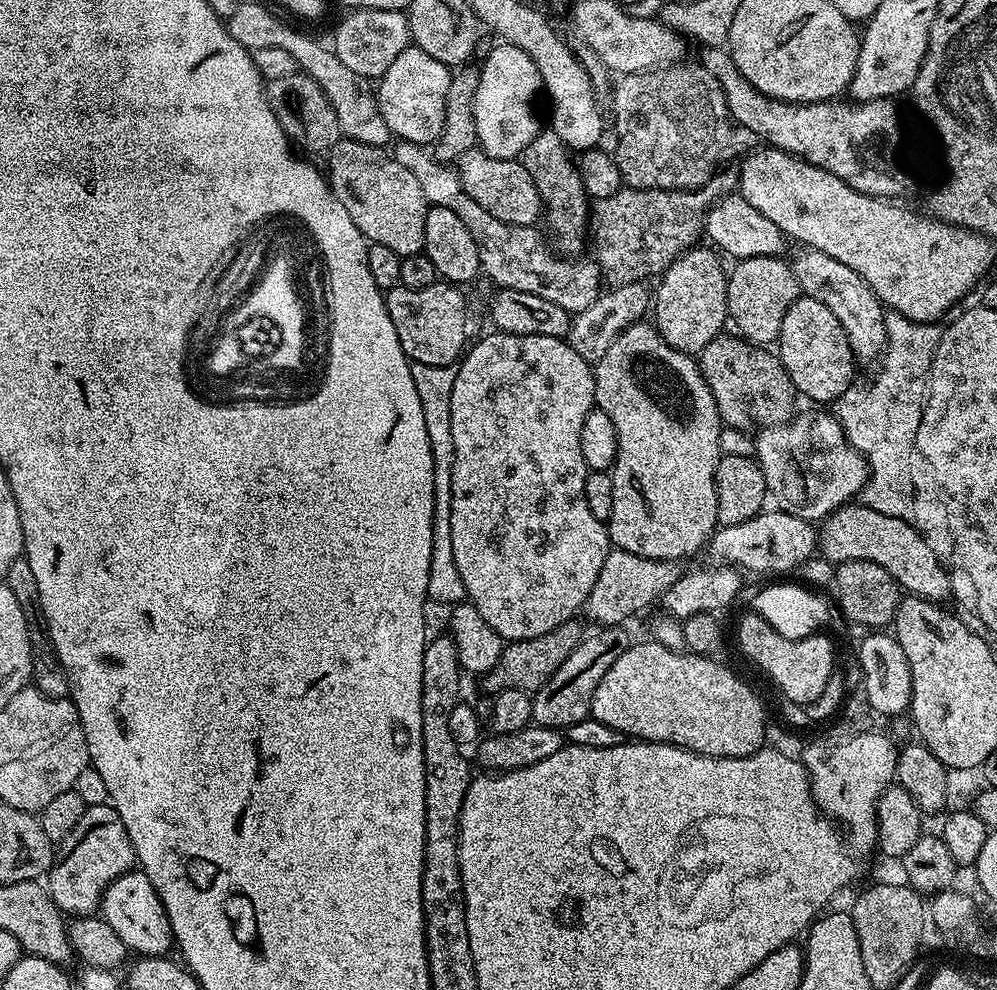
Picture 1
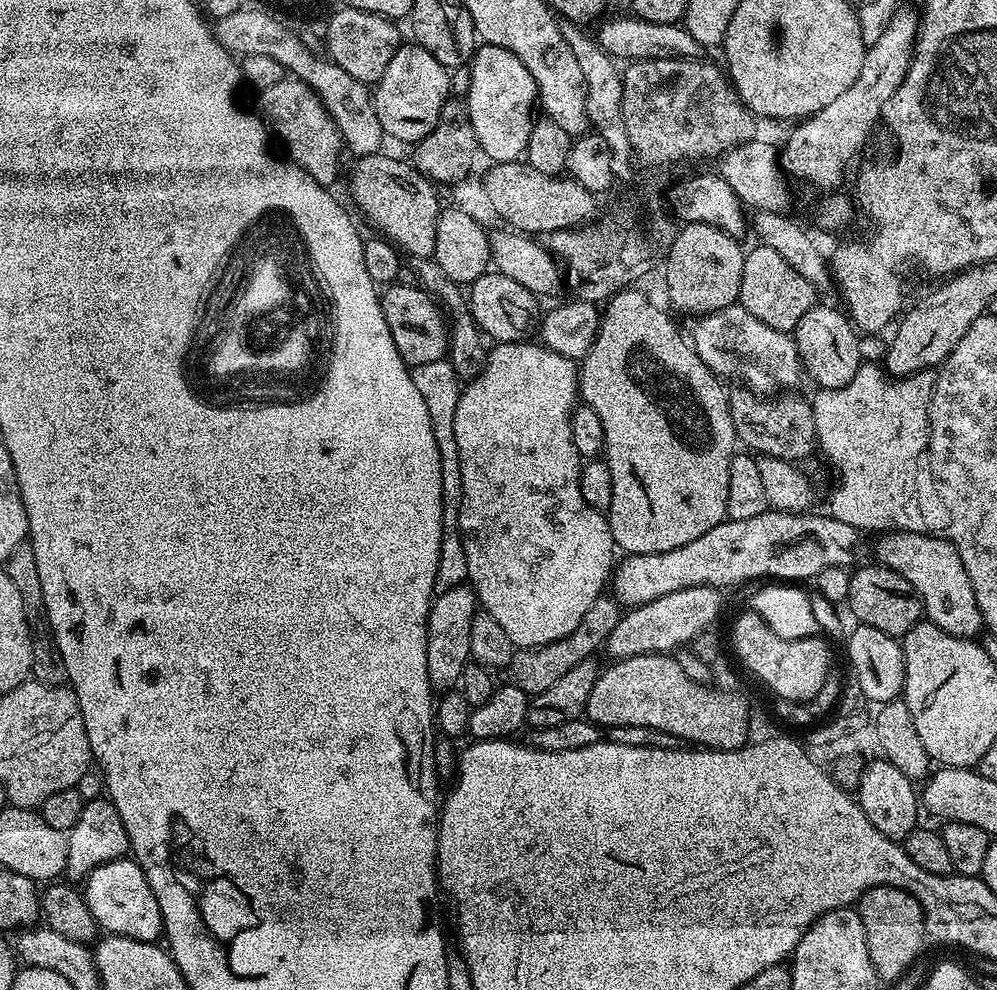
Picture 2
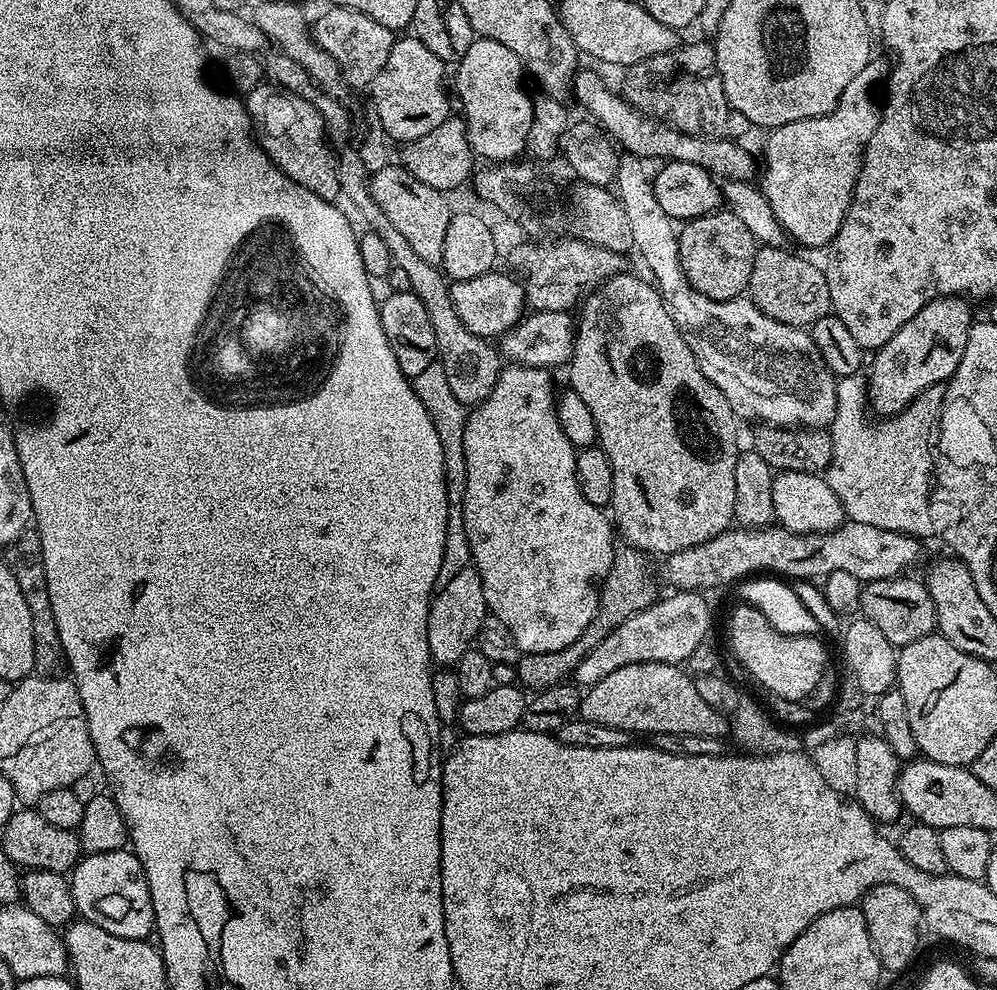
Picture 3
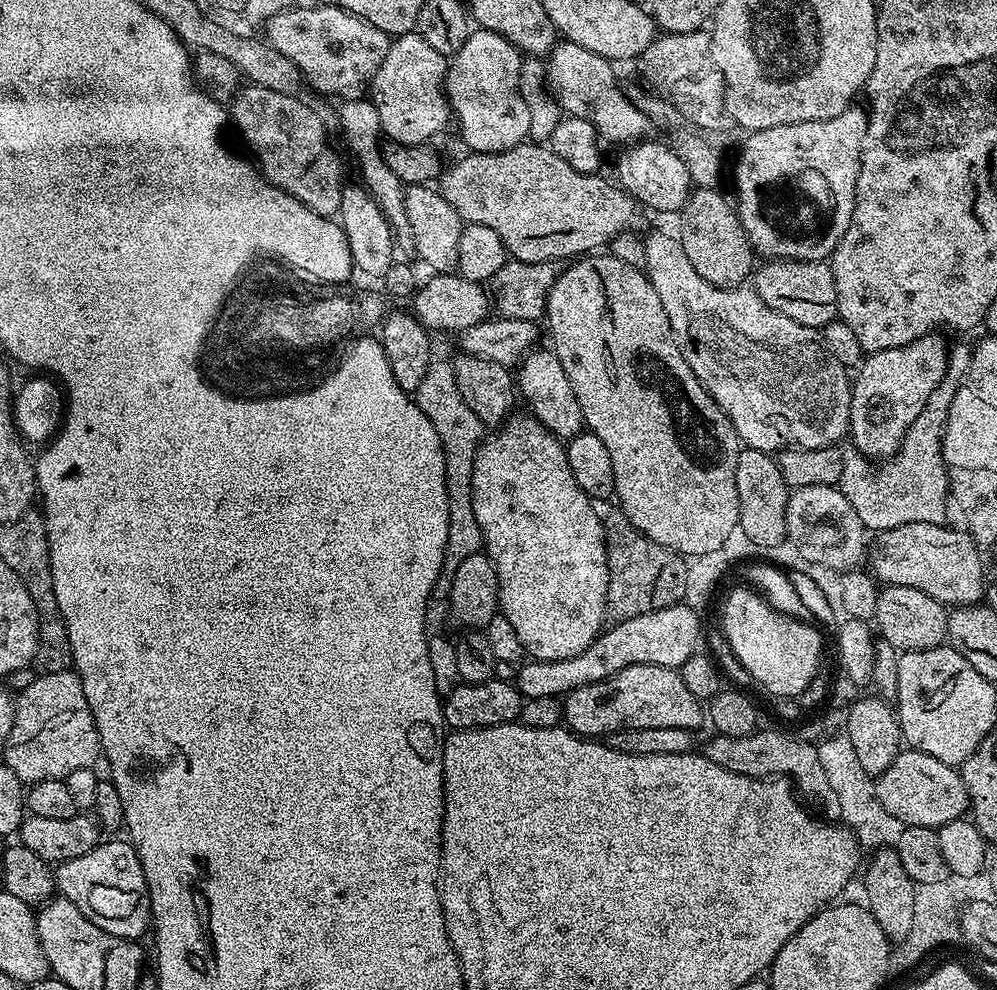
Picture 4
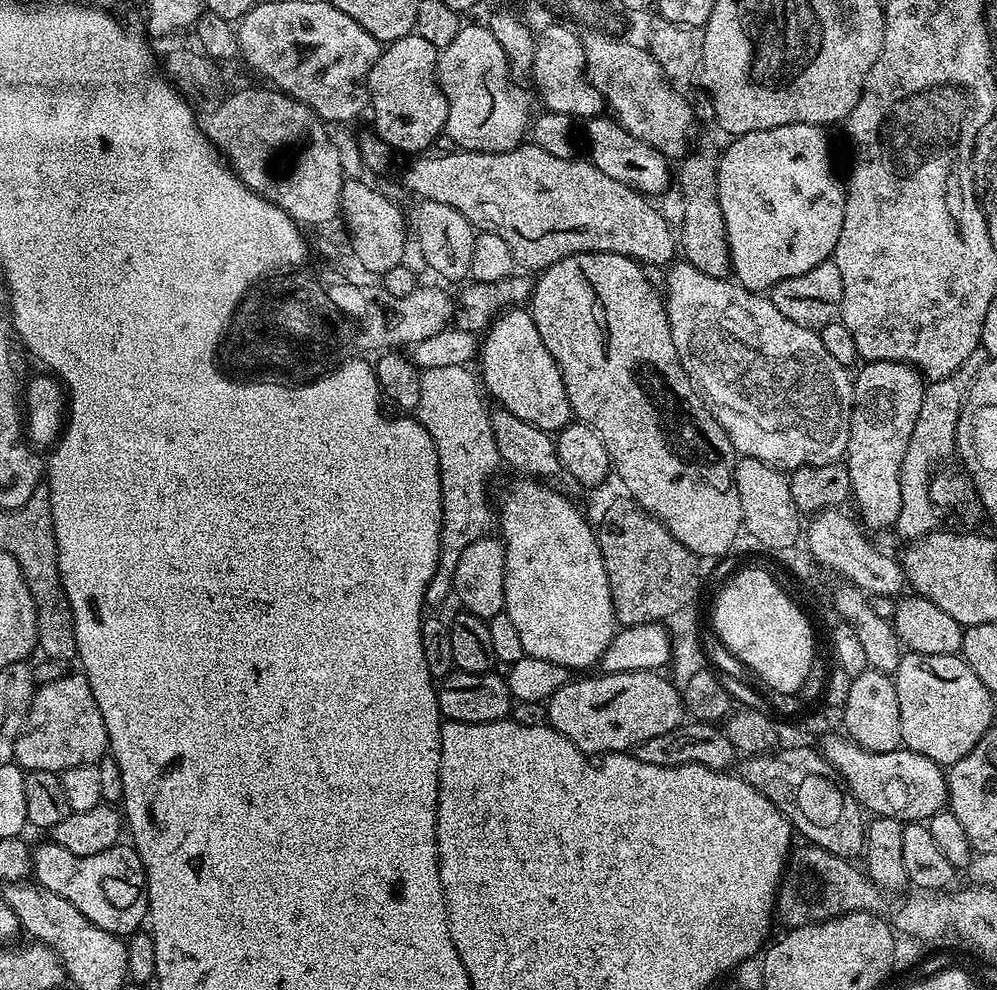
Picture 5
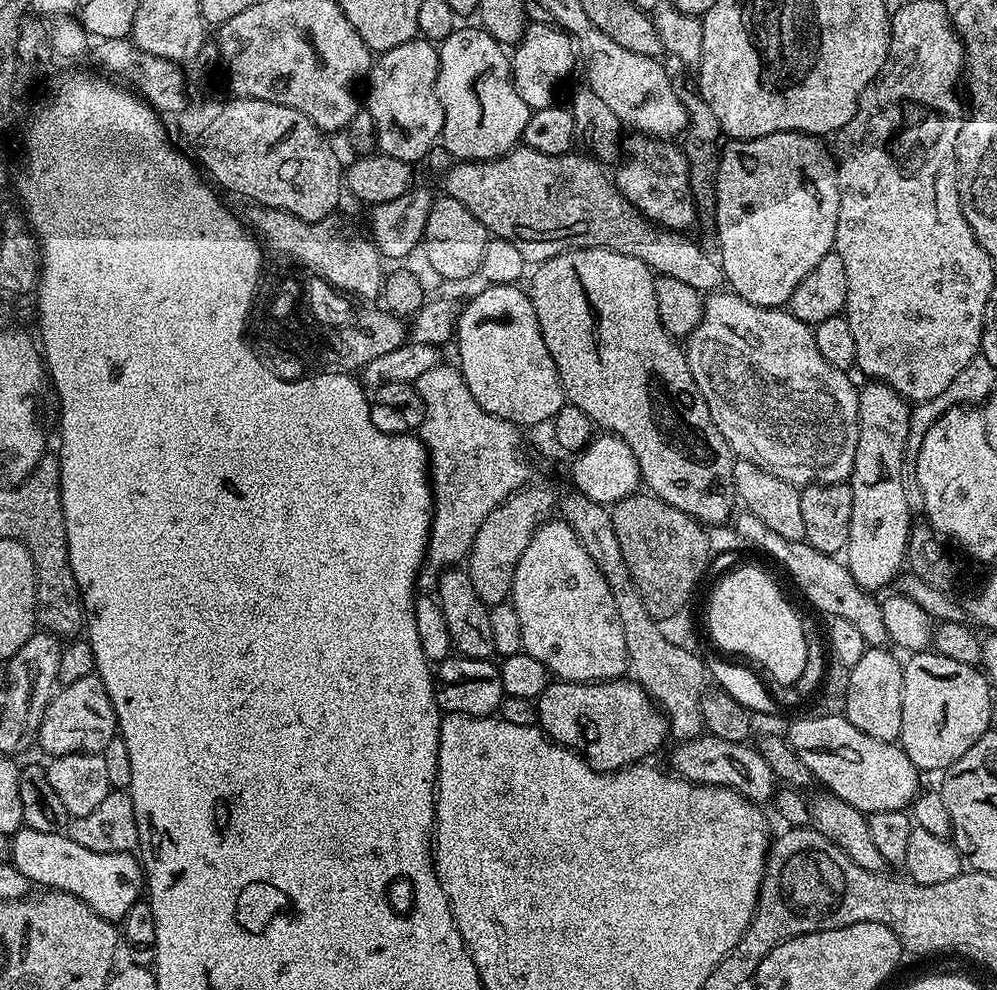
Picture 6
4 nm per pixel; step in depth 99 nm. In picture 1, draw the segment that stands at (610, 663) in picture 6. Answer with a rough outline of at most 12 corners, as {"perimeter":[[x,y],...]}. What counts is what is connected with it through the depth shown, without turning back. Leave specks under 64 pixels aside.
{"perimeter":[[492,330],[450,394],[450,542],[505,642],[583,609],[593,365]]}

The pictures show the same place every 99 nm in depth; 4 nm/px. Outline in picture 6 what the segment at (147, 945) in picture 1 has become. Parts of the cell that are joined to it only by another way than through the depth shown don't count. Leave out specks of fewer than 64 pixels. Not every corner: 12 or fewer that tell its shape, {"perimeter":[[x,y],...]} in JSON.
{"perimeter":[[19,828],[10,862],[33,885],[123,921],[146,881],[131,852]]}

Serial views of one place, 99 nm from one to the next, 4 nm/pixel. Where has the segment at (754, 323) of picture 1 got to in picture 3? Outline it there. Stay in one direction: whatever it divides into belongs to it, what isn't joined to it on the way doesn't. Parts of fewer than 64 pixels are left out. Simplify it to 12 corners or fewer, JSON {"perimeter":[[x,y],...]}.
{"perimeter":[[757,247],[746,292],[764,316],[807,329],[832,312],[824,269]]}

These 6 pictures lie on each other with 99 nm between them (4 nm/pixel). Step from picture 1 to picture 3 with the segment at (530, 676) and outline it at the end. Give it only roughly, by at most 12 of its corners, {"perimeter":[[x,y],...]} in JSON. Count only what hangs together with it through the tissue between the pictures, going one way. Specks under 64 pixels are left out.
{"perimeter":[[617,547],[590,626],[574,643],[523,653],[515,679],[533,693],[565,683],[626,618],[656,603],[638,548]]}

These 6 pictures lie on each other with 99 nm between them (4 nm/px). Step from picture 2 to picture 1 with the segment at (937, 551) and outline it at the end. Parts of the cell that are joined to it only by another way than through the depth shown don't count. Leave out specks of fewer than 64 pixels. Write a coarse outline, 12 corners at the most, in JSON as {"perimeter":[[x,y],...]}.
{"perimeter":[[863,502],[823,521],[832,565],[874,562],[944,602],[952,577],[920,531]]}

